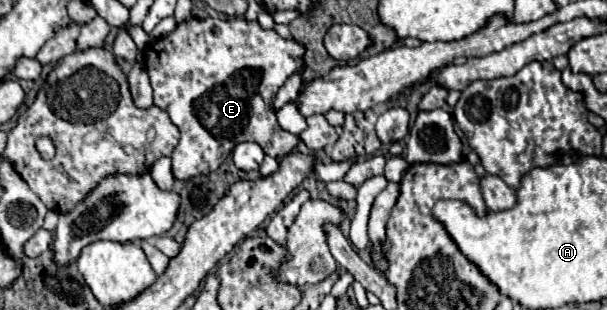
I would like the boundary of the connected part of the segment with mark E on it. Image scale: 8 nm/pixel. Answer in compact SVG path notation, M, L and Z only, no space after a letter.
M190 17L178 23L178 27L170 35L156 41L152 39L144 47L144 67L150 75L154 105L164 109L170 121L180 131L180 143L170 155L172 175L178 181L216 171L232 153L234 145L244 141L258 143L262 151L274 159L286 157L300 143L298 135L292 135L278 125L272 101L278 89L284 85L284 81L294 71L302 71L302 45L298 45L294 39L282 39L274 29L262 29L258 21L246 21L244 17Z

